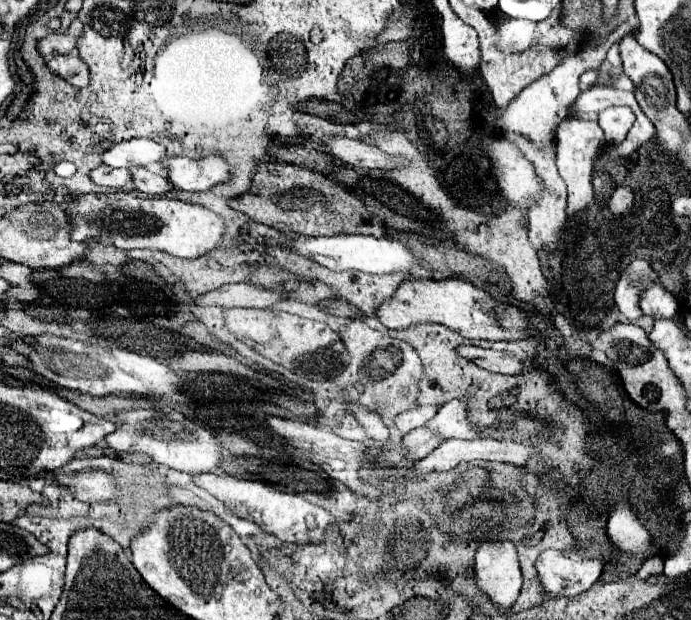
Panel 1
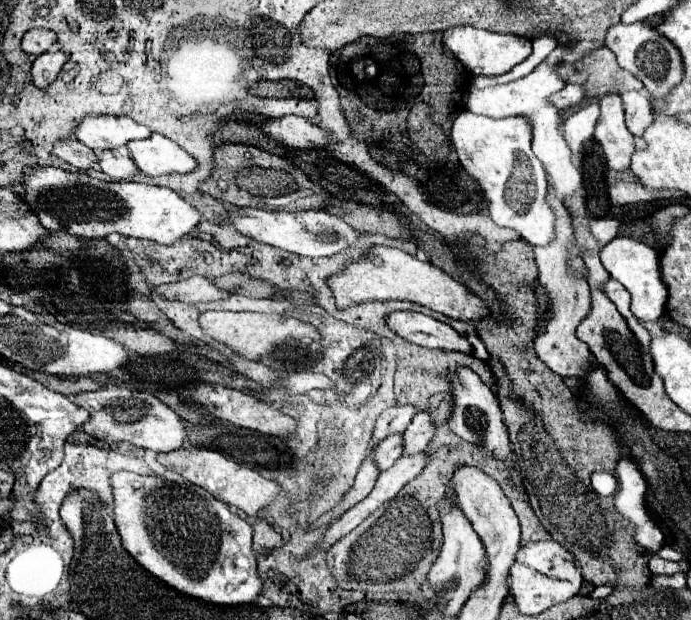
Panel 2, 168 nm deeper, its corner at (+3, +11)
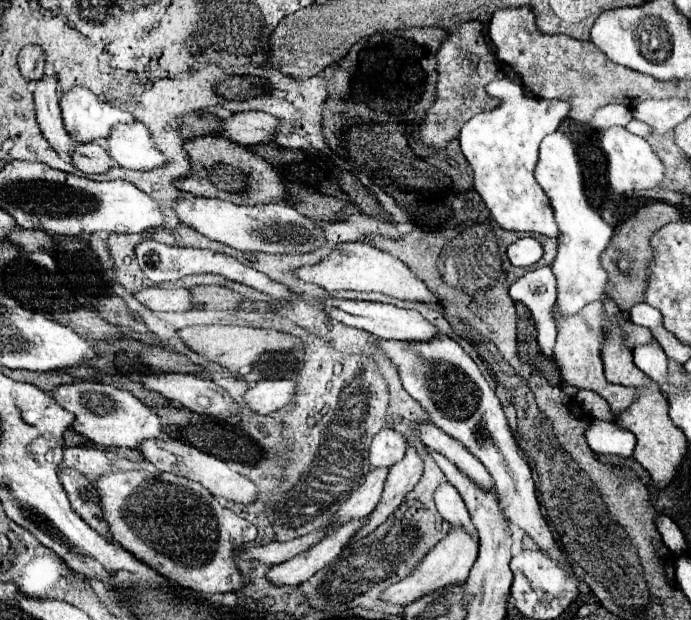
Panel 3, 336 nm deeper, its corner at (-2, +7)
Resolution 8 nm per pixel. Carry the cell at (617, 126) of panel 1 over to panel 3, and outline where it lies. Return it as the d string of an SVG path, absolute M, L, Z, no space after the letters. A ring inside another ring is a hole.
M614 126L614 128L608 128L600 134L600 146L608 158L608 184L610 184L612 192L632 194L636 190L656 188L662 184L664 164L644 138L630 134L626 128Z

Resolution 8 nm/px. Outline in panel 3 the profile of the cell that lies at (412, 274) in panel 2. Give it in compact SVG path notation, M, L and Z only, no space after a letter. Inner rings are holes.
M346 242L336 244L334 250L322 258L314 266L302 266L296 270L296 276L304 282L312 282L322 286L328 292L336 290L360 290L360 292L382 292L400 300L418 300L434 304L436 296L426 288L422 280L418 280L404 262L398 258L366 244L366 242Z

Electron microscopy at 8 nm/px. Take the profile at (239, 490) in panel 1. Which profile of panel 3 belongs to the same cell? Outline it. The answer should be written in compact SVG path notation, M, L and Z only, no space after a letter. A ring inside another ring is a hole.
M156 438L156 440L144 440L144 444L140 444L138 448L142 452L142 456L154 464L160 472L172 472L172 474L178 474L178 476L184 476L188 480L194 480L198 484L202 484L206 490L212 492L212 496L216 498L226 498L226 500L234 500L234 502L242 502L242 504L250 504L254 502L258 490L256 486L246 480L244 476L240 476L238 472L230 470L222 460L190 446L190 444L184 444L180 440L174 440L174 438Z

